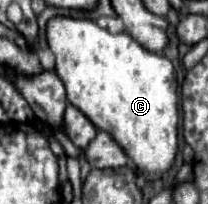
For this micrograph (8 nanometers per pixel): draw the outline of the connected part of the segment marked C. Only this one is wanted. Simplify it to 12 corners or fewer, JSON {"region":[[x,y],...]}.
{"region":[[55,17],[67,101],[147,181],[177,155],[173,63]]}

